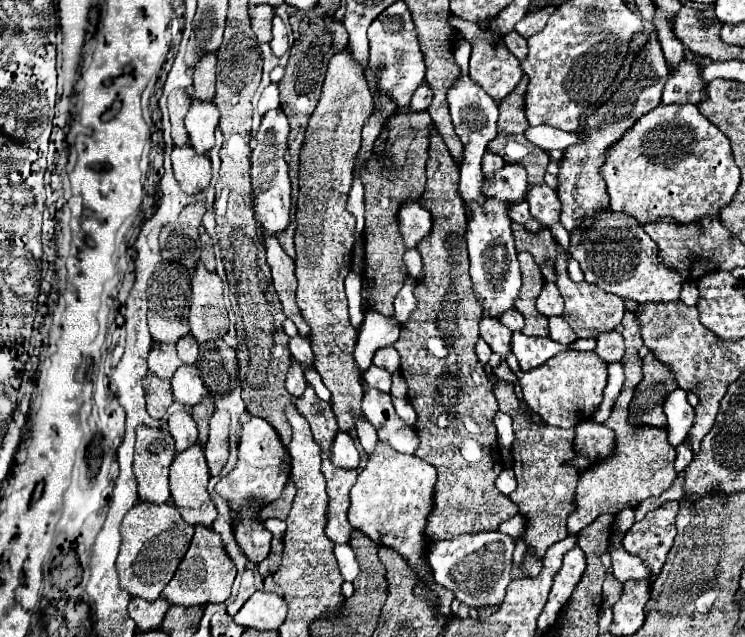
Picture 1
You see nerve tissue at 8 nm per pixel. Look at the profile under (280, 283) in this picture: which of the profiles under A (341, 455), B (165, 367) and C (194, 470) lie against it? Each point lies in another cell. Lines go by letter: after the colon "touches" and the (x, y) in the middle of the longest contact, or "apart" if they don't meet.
A: apart
B: apart
C: apart

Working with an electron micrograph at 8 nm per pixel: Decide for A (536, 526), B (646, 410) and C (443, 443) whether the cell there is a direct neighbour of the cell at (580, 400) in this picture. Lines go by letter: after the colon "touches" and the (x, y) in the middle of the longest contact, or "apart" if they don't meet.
A: touches (555, 425)
B: apart
C: apart

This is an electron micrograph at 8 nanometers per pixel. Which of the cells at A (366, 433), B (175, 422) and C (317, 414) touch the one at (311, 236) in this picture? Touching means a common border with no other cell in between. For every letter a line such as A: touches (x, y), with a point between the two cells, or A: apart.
A: touches (354, 420)
B: apart
C: touches (335, 416)

